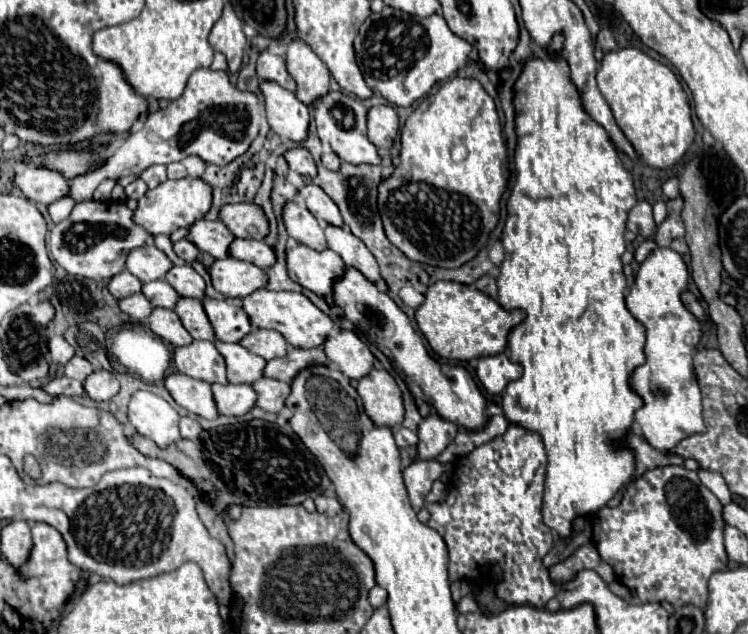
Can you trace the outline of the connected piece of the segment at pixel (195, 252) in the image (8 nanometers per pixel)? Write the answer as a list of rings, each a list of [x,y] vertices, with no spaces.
[[[182,239],[182,241],[174,243],[174,251],[176,251],[176,255],[178,255],[180,259],[184,259],[186,263],[194,263],[194,261],[198,259],[198,255],[200,255],[200,249],[198,249],[194,243],[190,243],[188,239]]]

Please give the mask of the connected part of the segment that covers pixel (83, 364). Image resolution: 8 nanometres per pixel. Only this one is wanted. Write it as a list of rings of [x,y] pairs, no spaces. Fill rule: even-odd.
[[[80,355],[72,357],[66,365],[66,377],[72,377],[72,379],[78,379],[78,381],[84,381],[90,373],[94,371],[94,367]]]

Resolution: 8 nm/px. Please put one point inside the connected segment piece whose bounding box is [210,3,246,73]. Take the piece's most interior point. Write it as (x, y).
(227, 36)

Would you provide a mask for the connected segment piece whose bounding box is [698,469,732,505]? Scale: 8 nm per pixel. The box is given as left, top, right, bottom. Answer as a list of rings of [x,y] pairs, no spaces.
[[[698,471],[698,475],[700,475],[700,481],[720,499],[720,503],[722,505],[726,505],[726,503],[730,503],[732,501],[732,495],[730,495],[730,491],[728,491],[728,485],[724,483],[724,479],[718,475],[718,473],[712,473],[712,471]]]

